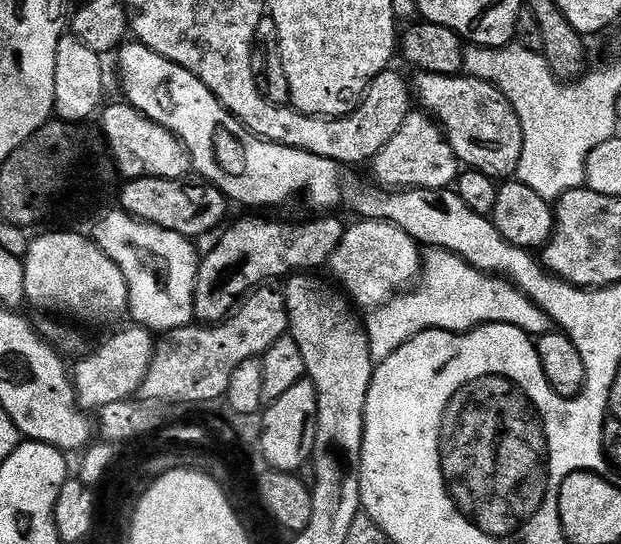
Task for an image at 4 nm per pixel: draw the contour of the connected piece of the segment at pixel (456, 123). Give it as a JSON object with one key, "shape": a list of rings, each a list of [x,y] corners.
{"shape":[[[425,71],[420,76],[420,100],[422,97],[423,100],[429,101],[433,97],[432,112],[443,126],[459,160],[466,166],[490,175],[516,174],[517,164],[521,162],[525,150],[527,125],[518,106],[510,100],[505,90],[498,88],[491,81],[468,75],[438,76],[437,86],[433,89],[434,74]]]}

